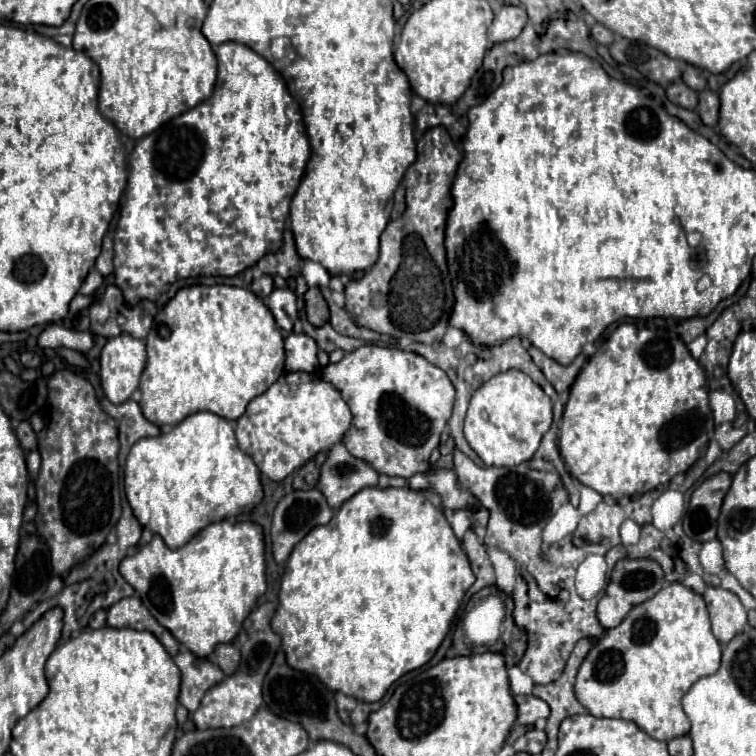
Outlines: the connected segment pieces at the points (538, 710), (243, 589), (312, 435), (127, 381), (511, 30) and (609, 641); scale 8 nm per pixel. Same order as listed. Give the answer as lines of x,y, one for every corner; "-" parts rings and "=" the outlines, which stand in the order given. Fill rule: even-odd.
516,696
518,704
518,722
524,726
532,726
538,718
550,716
550,706
536,696
=
252,520
212,522
178,550
170,550
164,540
154,534
146,546
138,546
132,556
126,556
120,562
120,574
140,594
150,614
168,628
178,642
196,656
208,658
216,644
232,642
236,638
238,628
242,628
242,620
246,620
256,600
266,592
264,528
=
284,372
264,394
250,400
246,412
236,422
236,440
240,450
256,462
260,472
278,482
294,474
320,450
330,450
338,440
342,440
346,428
350,428
350,420
352,416
348,404
342,400
340,392
318,372
=
122,332
102,346
100,352
100,382
110,402
122,404
138,388
140,374
146,366
144,340
=
504,4
490,26
490,40
492,42
514,40
526,26
526,20
528,20
528,14
524,6
=
672,582
662,588
654,598
634,606
626,614
622,624
606,630
604,638
600,638
592,646
576,676
576,698
592,716
634,720
644,732
648,732
656,740
668,742
690,732
690,720
682,710
682,696
698,678
710,676
718,670
722,652
720,645
723,647
714,638
714,632
712,634
712,620
708,616
704,598
692,588
686,588
680,582

